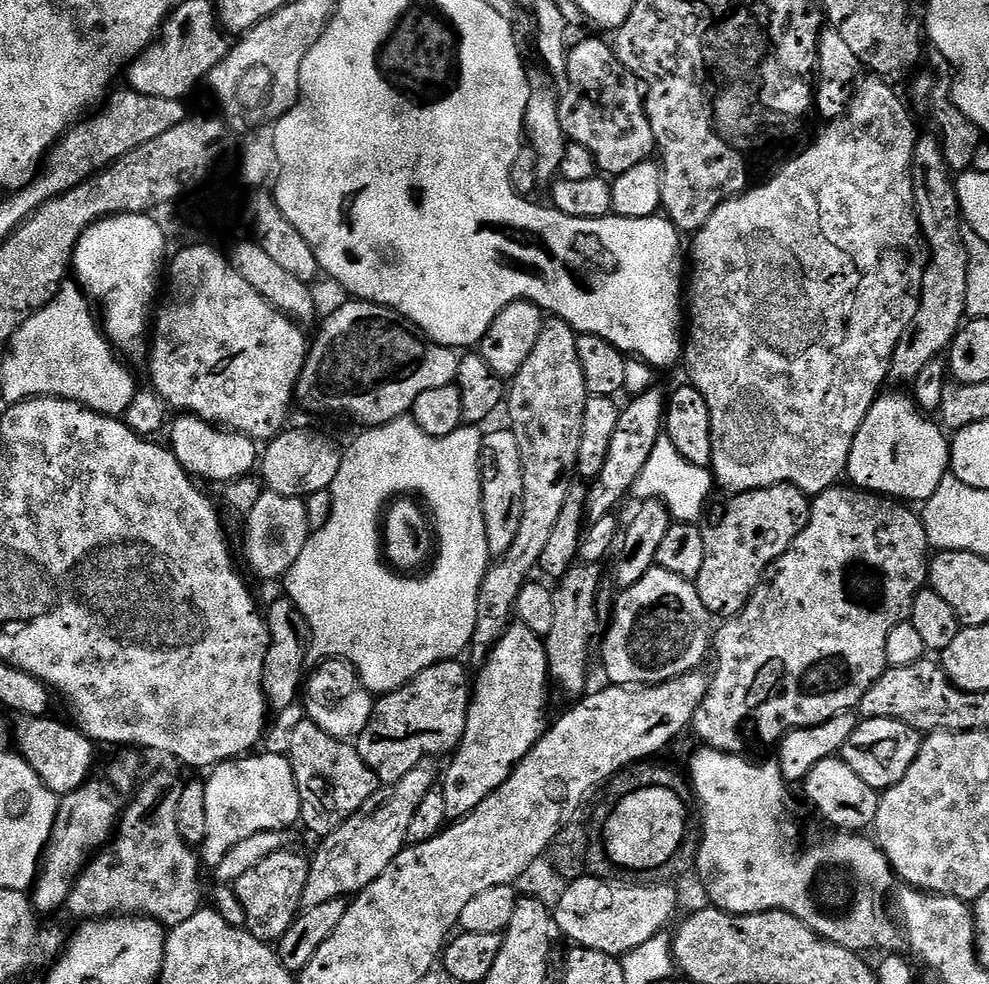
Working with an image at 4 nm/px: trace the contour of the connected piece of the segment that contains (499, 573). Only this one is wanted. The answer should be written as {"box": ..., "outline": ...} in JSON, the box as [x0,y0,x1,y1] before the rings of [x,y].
{"box":[470,318,589,666],"outline":[[[555,318],[545,319],[542,334],[538,334],[538,342],[534,350],[530,350],[530,358],[526,358],[526,362],[522,362],[522,370],[511,377],[510,387],[506,392],[507,423],[518,438],[518,450],[522,454],[522,523],[518,525],[514,546],[510,546],[510,550],[506,550],[506,554],[499,556],[489,567],[478,590],[478,618],[470,645],[470,653],[472,652],[472,660],[476,666],[483,665],[508,625],[513,623],[518,590],[522,590],[522,586],[531,577],[528,575],[537,571],[542,550],[546,550],[550,533],[558,523],[558,514],[562,514],[562,506],[566,503],[569,486],[567,476],[571,477],[576,467],[578,446],[582,442],[582,418],[586,414],[586,402],[589,398],[586,378],[582,378],[582,362],[578,362],[577,335],[566,322]]]}

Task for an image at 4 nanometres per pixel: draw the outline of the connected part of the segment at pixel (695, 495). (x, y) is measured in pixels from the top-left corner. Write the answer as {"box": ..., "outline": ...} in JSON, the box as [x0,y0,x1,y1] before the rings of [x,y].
{"box":[631,438,714,524],"outline":[[[662,438],[654,446],[650,458],[646,458],[646,466],[642,466],[642,474],[638,474],[631,495],[637,496],[637,501],[640,502],[660,500],[668,508],[669,517],[673,521],[694,524],[705,515],[712,488],[714,489],[714,477],[711,471],[686,462],[686,458],[682,458],[682,454],[674,450],[671,442]]]}

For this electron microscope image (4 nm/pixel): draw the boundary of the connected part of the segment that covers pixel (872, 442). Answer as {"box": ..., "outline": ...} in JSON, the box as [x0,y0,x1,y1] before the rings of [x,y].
{"box":[846,392,950,502],"outline":[[[892,392],[887,394],[881,394],[877,396],[875,402],[870,406],[870,410],[866,414],[866,418],[862,422],[862,426],[858,430],[858,434],[854,438],[854,442],[850,446],[850,454],[848,455],[848,467],[846,469],[846,476],[855,487],[863,488],[866,492],[874,492],[877,496],[887,496],[893,500],[899,500],[901,502],[923,502],[929,500],[934,494],[934,490],[938,490],[938,486],[942,482],[944,476],[949,475],[950,472],[950,440],[946,435],[945,429],[941,427],[935,419],[929,418],[925,413],[921,412],[916,406],[916,401],[912,399],[911,395],[904,394],[899,396],[898,393]]]}

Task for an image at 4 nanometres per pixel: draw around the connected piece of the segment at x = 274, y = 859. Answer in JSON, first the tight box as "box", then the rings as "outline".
{"box":[235,851,309,941],"outline":[[[292,851],[270,854],[270,858],[258,862],[254,870],[246,870],[246,874],[242,874],[242,878],[235,882],[236,897],[238,902],[242,902],[242,910],[246,910],[244,928],[253,941],[280,941],[302,911],[309,861]]]}

